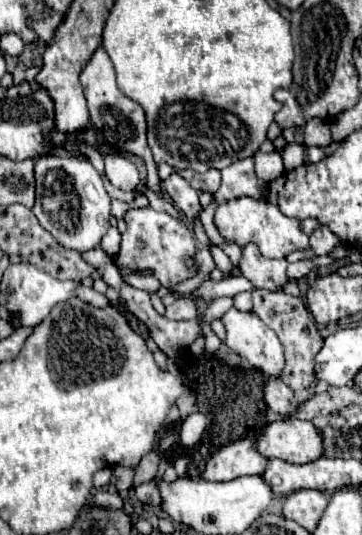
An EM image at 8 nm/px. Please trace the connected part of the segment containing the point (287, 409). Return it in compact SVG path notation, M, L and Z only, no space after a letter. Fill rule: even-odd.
M270 379L266 383L266 403L274 413L292 415L298 411L298 405L292 405L292 389L280 379Z

